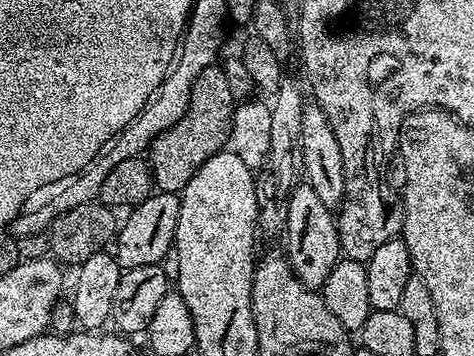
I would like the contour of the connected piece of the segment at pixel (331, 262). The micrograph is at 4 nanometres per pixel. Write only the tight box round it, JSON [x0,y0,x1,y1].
[284,182,342,290]

